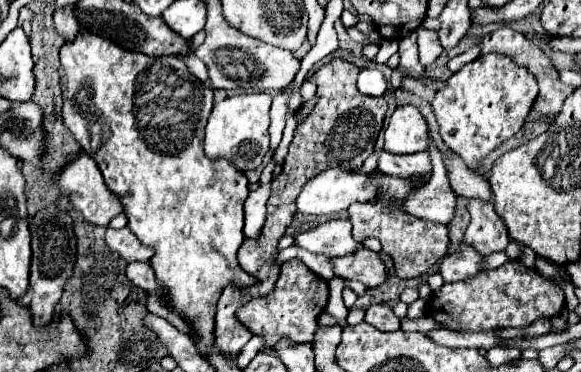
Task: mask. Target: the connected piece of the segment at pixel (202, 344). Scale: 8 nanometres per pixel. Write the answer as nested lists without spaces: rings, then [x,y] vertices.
[[[79,32],[75,36],[75,40],[65,42],[61,46],[61,88],[63,88],[63,124],[69,128],[69,132],[73,134],[73,138],[79,142],[79,146],[83,148],[85,154],[89,154],[99,170],[103,172],[105,184],[111,192],[115,192],[119,196],[119,200],[123,202],[125,214],[129,218],[127,228],[147,246],[153,246],[155,256],[149,260],[157,280],[169,288],[169,296],[167,300],[171,302],[173,310],[179,312],[183,318],[187,318],[191,322],[191,326],[195,328],[193,342],[199,350],[201,356],[205,356],[207,348],[213,348],[213,310],[217,306],[217,298],[221,296],[221,290],[227,284],[237,284],[237,286],[253,286],[253,278],[249,278],[249,274],[245,274],[245,270],[241,270],[239,262],[237,262],[237,250],[241,246],[241,242],[245,240],[243,236],[243,204],[249,196],[249,182],[245,178],[243,172],[239,172],[231,162],[219,158],[219,160],[209,160],[203,152],[203,132],[207,126],[207,118],[211,114],[213,108],[213,90],[207,88],[201,80],[197,80],[189,68],[185,66],[185,62],[177,56],[161,56],[161,58],[153,58],[153,56],[145,56],[141,52],[131,52],[131,50],[123,50],[121,46],[113,44],[107,38],[101,38],[93,32]]]

